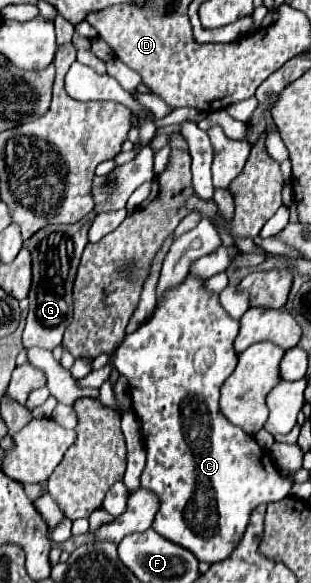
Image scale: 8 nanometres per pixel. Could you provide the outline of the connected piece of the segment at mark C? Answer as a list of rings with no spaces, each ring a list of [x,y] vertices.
[[[187,276],[177,290],[171,290],[161,302],[157,302],[155,312],[145,326],[139,326],[139,330],[125,336],[115,360],[109,360],[103,368],[77,380],[79,388],[99,388],[103,380],[110,378],[112,364],[115,364],[117,372],[127,376],[133,410],[141,422],[147,450],[141,488],[151,490],[159,498],[153,528],[163,538],[191,550],[197,560],[209,564],[223,560],[223,556],[237,546],[255,506],[277,502],[289,496],[293,488],[293,478],[279,472],[271,456],[255,442],[255,438],[229,424],[219,412],[219,386],[237,366],[237,354],[233,350],[237,332],[239,322],[229,318],[221,308],[219,296],[203,290],[201,280]]]

